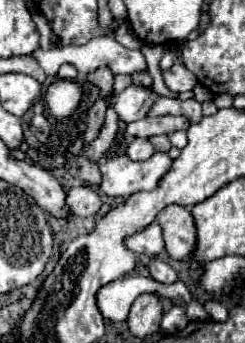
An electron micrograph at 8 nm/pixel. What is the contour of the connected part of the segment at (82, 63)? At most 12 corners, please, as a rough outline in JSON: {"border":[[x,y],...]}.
{"border":[[113,36],[29,54],[45,74],[73,64],[81,76],[107,66],[113,74],[147,68],[141,50]]}

